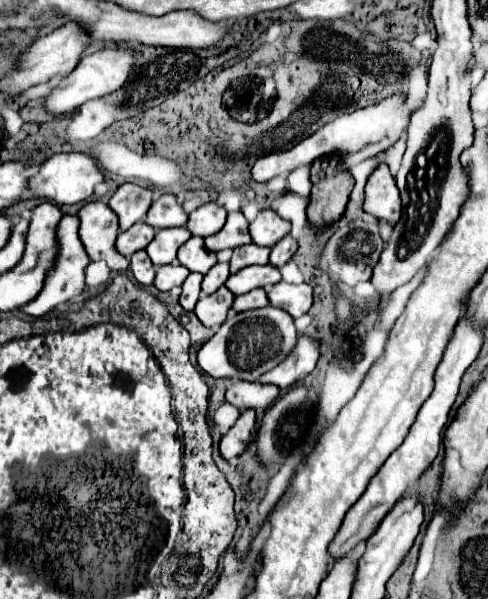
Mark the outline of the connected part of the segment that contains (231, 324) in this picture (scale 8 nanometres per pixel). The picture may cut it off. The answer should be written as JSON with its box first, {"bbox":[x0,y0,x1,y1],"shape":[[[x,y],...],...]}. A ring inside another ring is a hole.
{"bbox":[199,305,297,381],"shape":[[[271,305],[261,307],[261,309],[251,309],[251,311],[243,311],[237,313],[233,319],[227,319],[221,329],[199,349],[199,367],[209,373],[215,379],[223,379],[223,377],[231,377],[231,379],[241,379],[241,381],[259,381],[259,377],[267,371],[271,371],[275,365],[279,365],[295,347],[297,343],[297,329],[293,325],[293,319],[283,313],[283,309],[275,309]]]}

